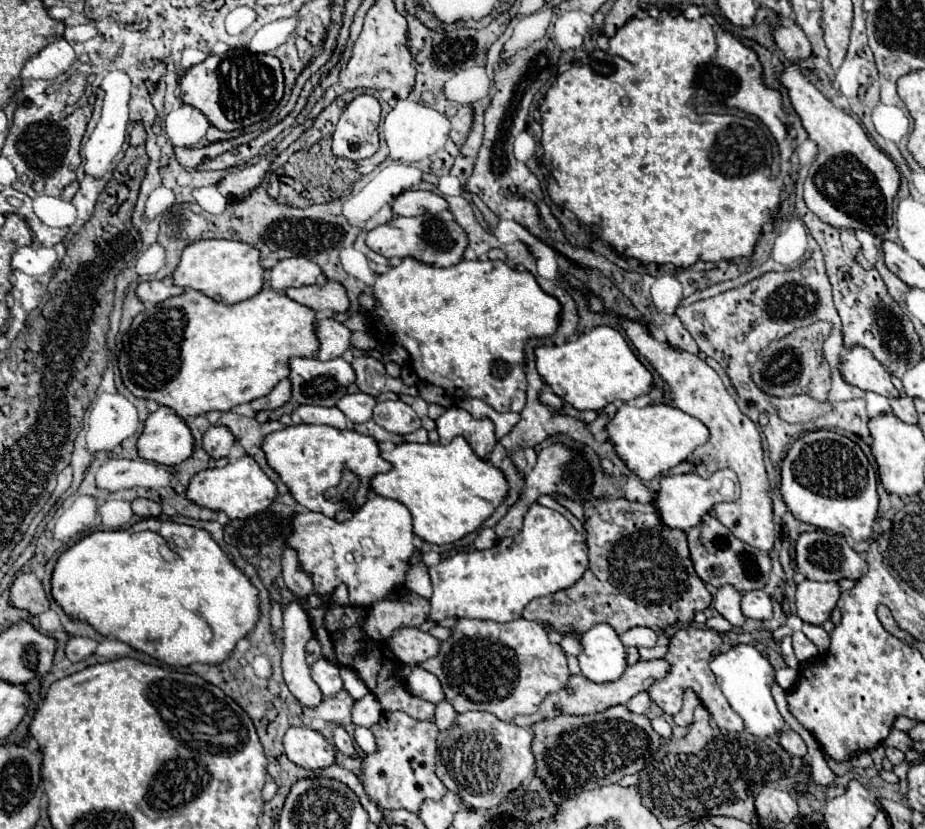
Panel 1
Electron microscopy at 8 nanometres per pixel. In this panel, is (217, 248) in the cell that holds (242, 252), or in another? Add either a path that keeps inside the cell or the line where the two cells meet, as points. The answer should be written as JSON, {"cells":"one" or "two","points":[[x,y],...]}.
{"cells":"one","points":[[229,248]]}

